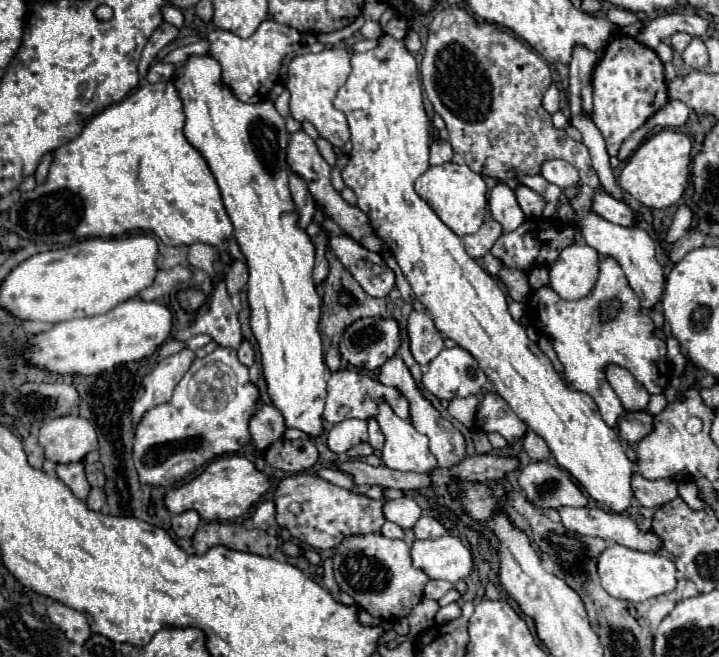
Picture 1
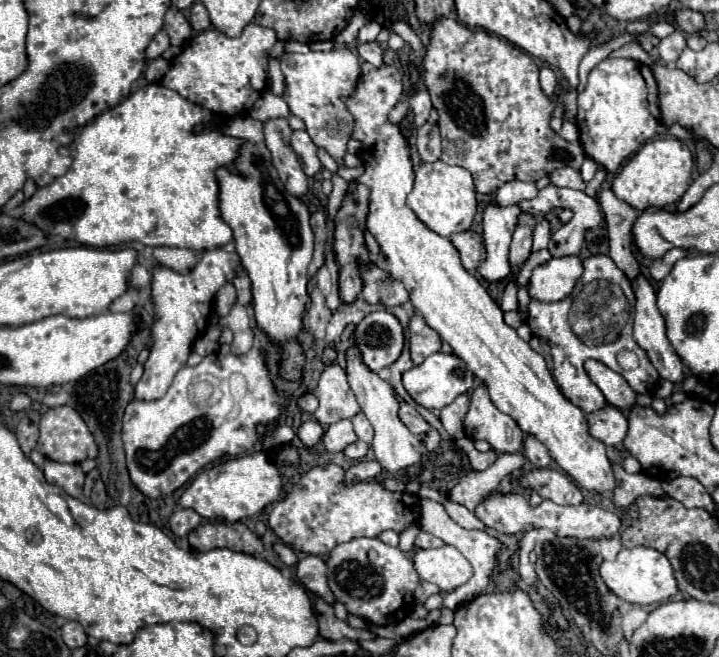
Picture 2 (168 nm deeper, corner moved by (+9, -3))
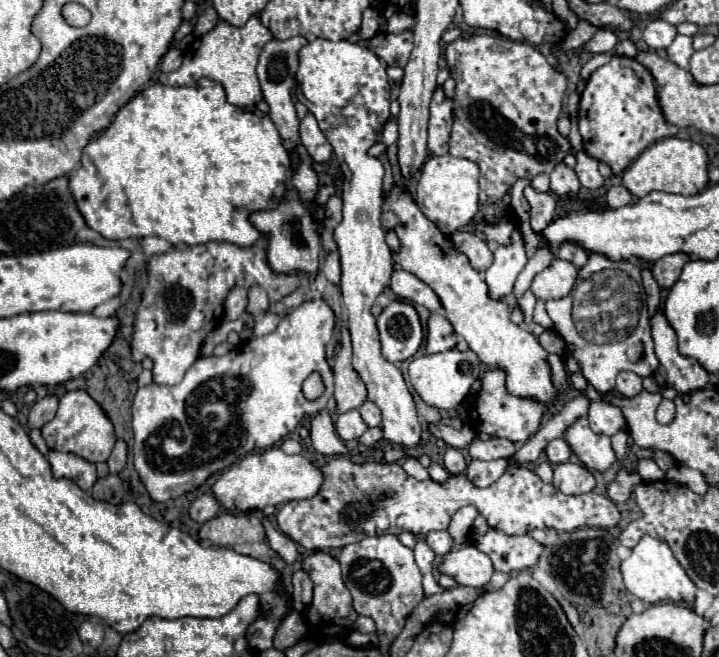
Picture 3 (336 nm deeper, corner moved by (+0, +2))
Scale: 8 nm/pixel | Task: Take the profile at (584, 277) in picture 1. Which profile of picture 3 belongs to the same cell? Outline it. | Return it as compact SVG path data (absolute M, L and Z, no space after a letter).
M552 260L552 264L534 276L530 290L540 300L552 300L552 298L564 298L574 288L578 276L578 268L570 264L568 260Z

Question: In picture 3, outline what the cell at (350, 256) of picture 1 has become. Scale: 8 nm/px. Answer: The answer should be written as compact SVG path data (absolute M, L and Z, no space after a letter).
M398 268L392 272L392 278L390 278L390 290L406 300L406 302L414 302L414 304L422 304L426 306L428 310L440 310L440 302L436 298L436 294L422 282L418 280L414 274Z

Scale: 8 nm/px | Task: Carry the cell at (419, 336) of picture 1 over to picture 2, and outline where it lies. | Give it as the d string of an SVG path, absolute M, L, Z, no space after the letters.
M415 315L409 323L409 349L415 365L423 363L425 357L441 351L441 337L425 323L421 315Z

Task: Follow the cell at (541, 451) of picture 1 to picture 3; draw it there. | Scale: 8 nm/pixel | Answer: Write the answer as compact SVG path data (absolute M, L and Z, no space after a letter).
M564 438L550 440L544 452L546 452L546 458L550 464L560 464L560 462L566 462L570 458L570 446L566 444Z

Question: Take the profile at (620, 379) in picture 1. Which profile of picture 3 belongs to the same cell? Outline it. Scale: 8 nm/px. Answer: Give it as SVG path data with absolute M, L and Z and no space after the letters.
M620 372L616 378L616 394L624 398L638 396L642 392L642 378L634 372Z

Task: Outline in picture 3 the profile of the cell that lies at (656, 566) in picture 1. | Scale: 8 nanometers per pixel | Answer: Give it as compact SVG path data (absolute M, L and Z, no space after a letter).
M644 536L634 548L630 558L626 558L620 564L622 576L624 576L624 586L628 592L632 592L636 598L656 604L656 602L692 602L696 596L696 586L684 572L684 568L678 564L674 558L670 546L664 540Z

